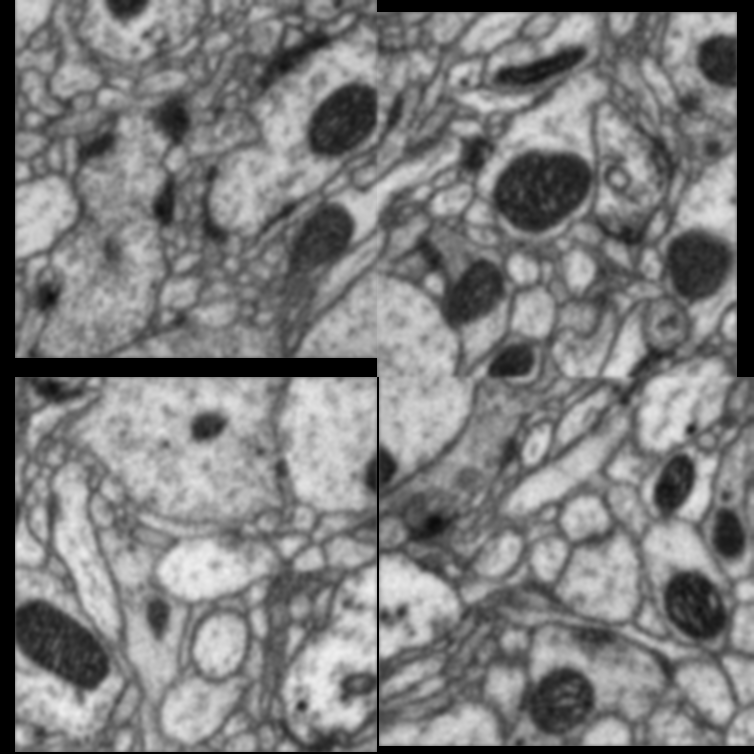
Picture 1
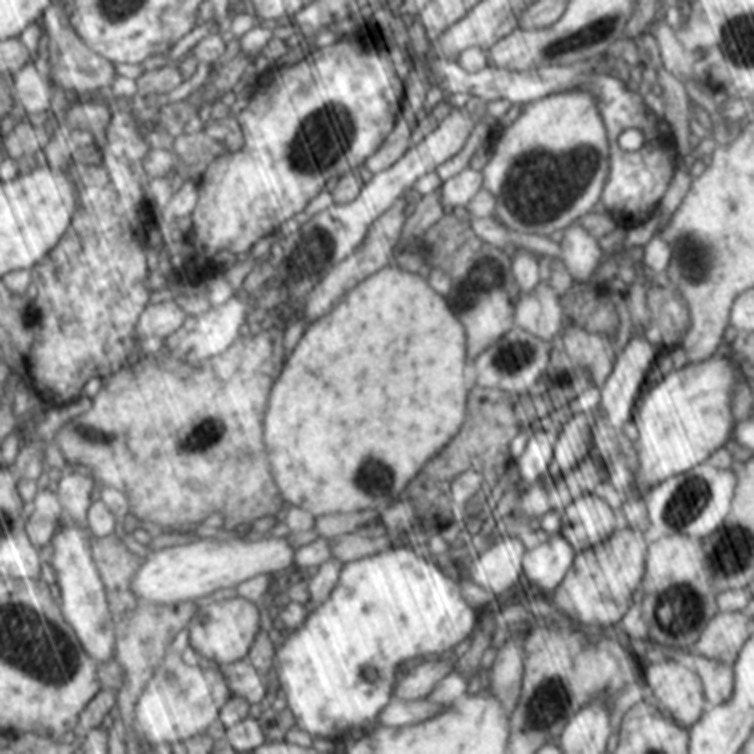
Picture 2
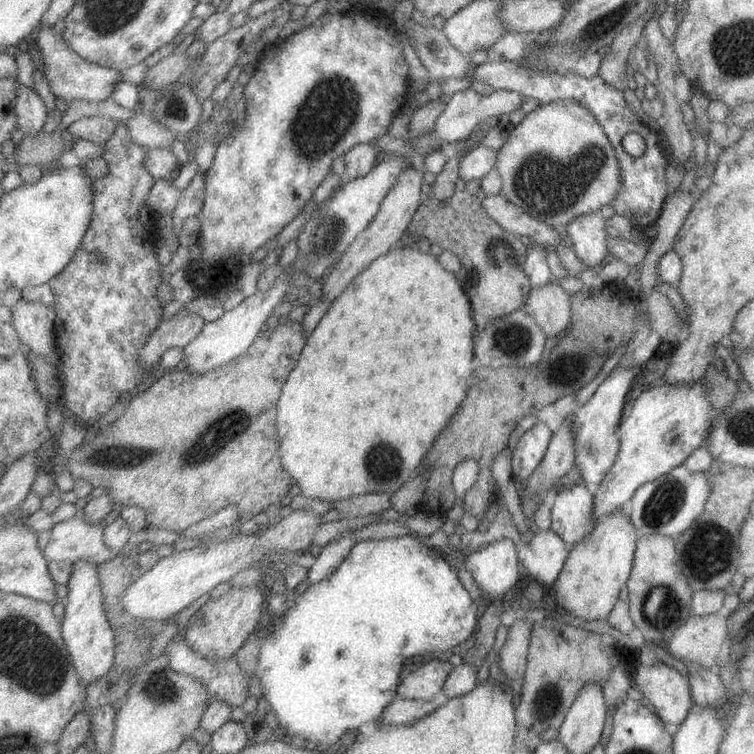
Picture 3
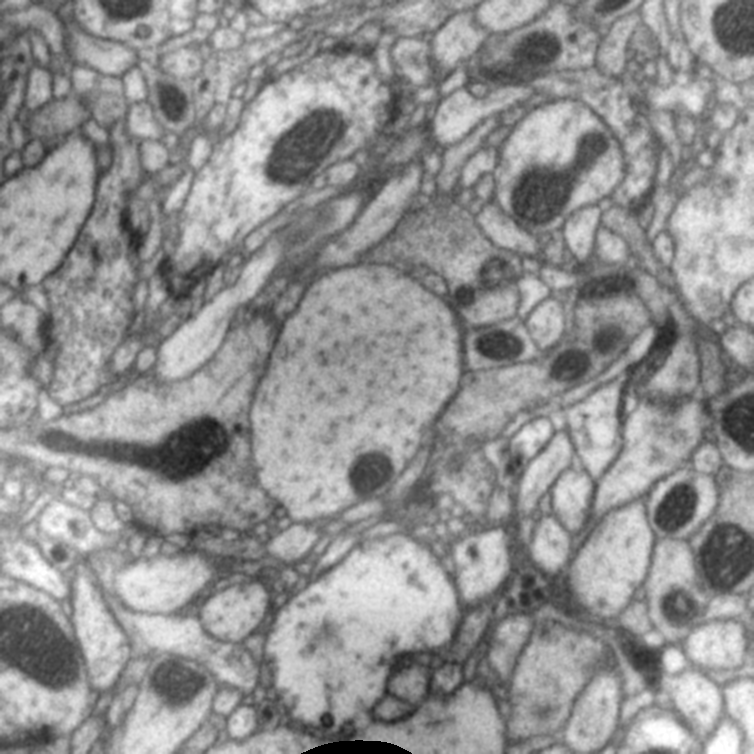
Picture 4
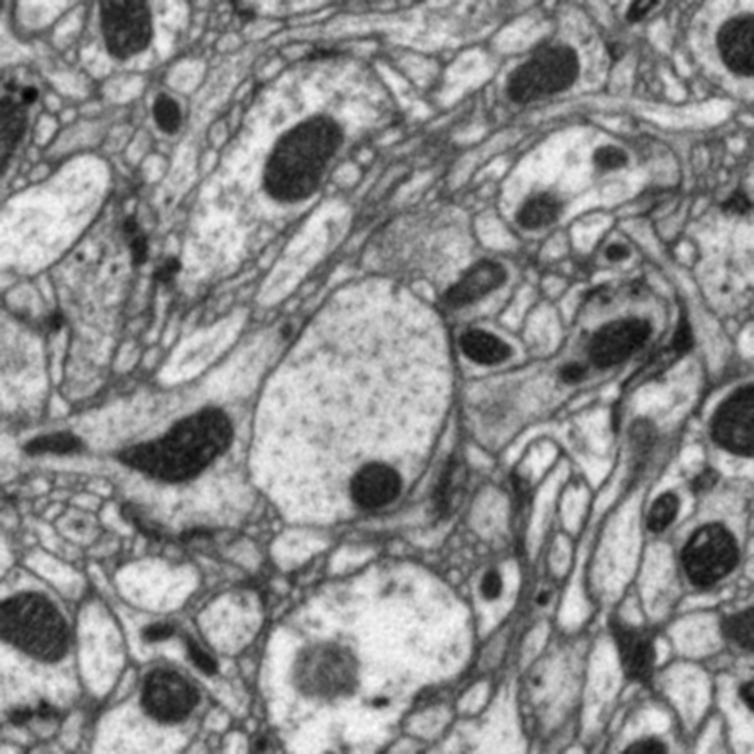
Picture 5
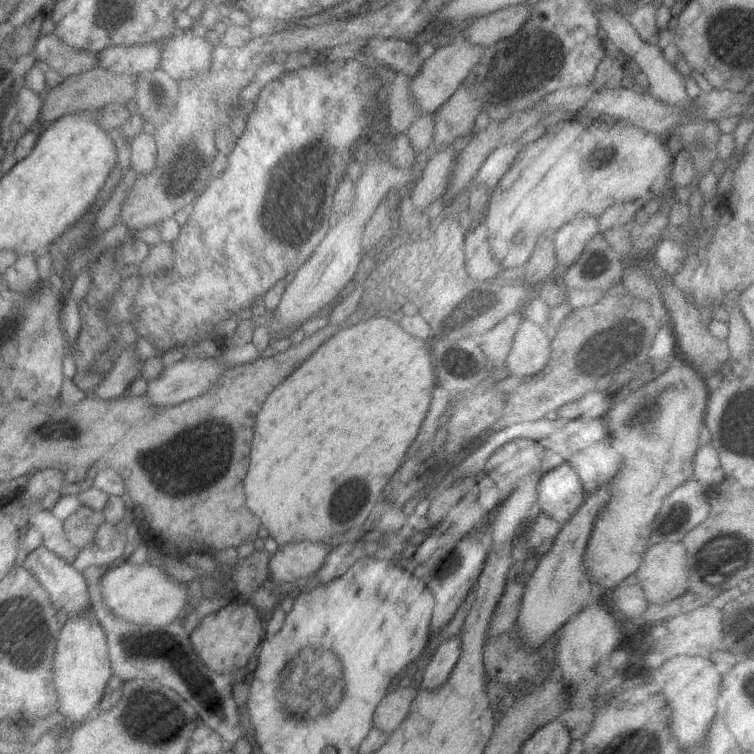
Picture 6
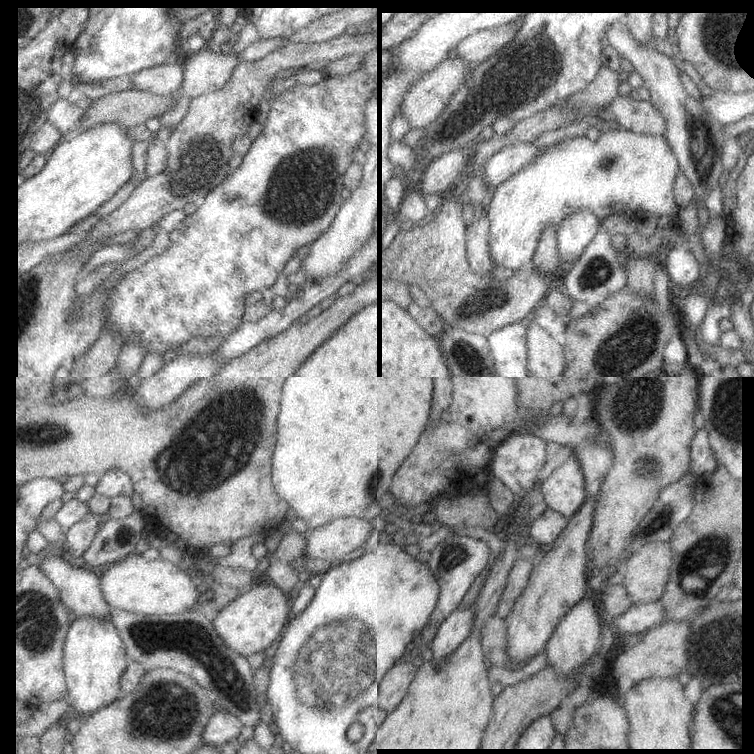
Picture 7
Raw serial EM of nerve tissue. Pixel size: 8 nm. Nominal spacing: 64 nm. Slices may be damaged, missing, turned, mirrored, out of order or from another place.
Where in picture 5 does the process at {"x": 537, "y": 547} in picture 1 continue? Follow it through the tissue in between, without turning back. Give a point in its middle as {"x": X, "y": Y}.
{"x": 561, "y": 558}

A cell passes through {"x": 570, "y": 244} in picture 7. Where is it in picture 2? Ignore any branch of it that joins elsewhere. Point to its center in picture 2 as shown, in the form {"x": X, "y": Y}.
{"x": 581, "y": 253}

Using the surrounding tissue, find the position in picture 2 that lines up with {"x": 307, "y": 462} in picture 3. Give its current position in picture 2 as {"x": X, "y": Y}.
{"x": 292, "y": 481}

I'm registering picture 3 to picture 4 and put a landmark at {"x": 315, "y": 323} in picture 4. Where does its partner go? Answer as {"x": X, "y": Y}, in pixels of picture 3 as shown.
{"x": 346, "y": 320}

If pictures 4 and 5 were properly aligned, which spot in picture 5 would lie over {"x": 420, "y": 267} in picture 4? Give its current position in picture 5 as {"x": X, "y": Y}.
{"x": 414, "y": 271}

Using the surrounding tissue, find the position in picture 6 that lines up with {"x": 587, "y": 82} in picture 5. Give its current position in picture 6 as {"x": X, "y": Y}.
{"x": 578, "y": 72}

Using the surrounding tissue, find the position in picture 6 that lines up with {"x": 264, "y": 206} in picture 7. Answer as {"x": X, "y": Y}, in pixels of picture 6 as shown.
{"x": 253, "y": 225}

